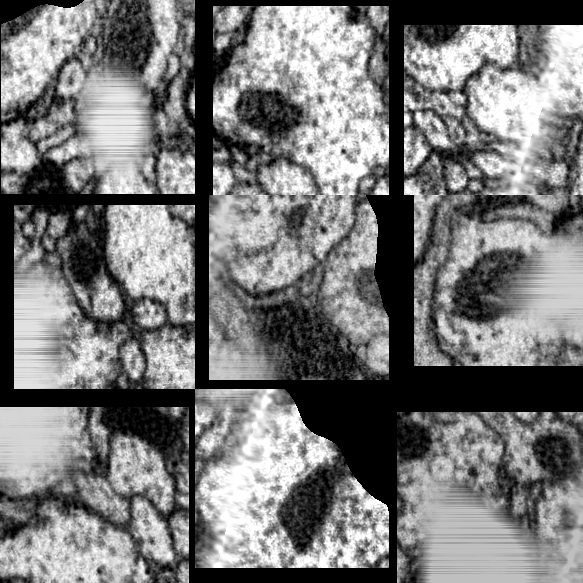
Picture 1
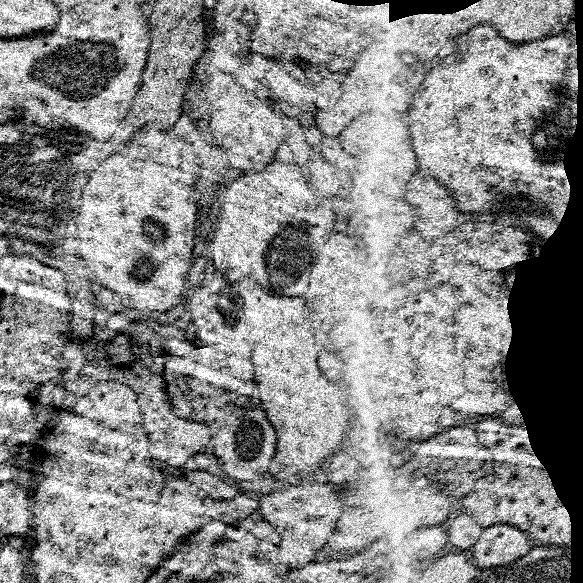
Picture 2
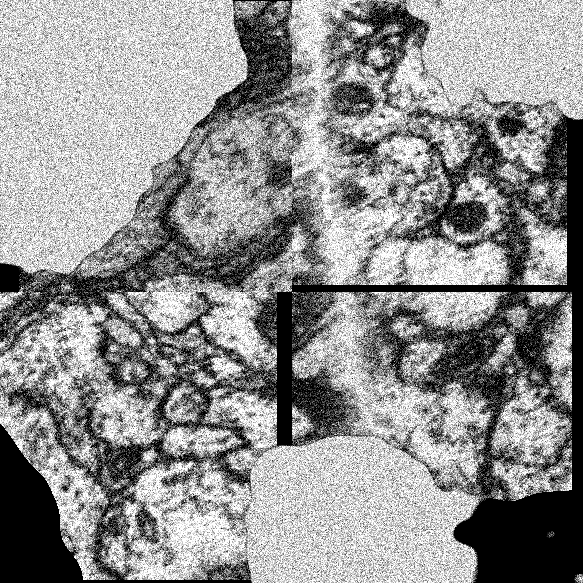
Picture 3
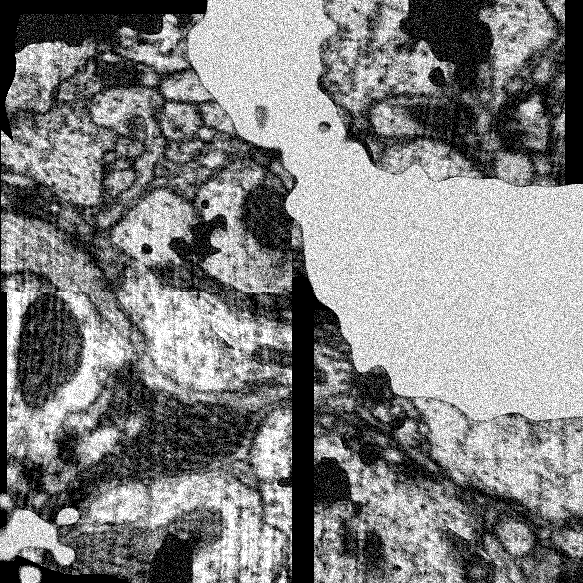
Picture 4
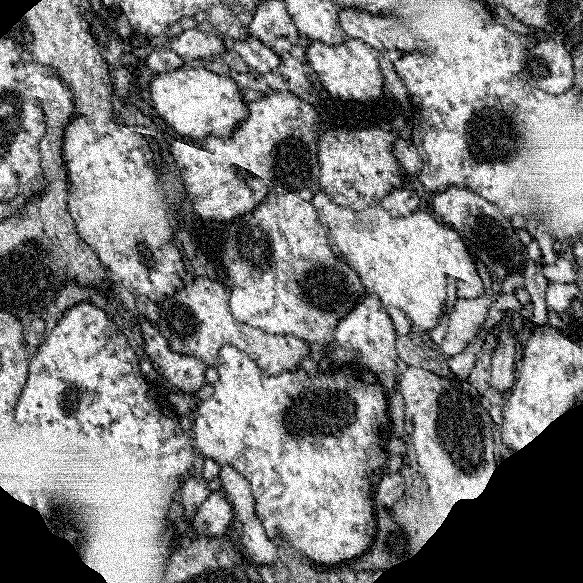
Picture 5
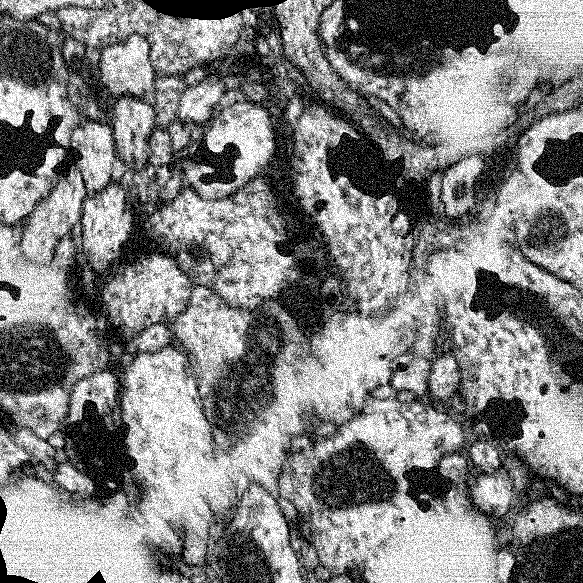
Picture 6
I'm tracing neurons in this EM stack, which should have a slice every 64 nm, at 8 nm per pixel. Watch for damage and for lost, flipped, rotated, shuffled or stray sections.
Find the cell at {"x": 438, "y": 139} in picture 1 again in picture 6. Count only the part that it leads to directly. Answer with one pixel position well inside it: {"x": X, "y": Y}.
{"x": 162, "y": 150}

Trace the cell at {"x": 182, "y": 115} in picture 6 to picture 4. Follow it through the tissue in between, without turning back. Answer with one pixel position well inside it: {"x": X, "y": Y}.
{"x": 115, "y": 183}

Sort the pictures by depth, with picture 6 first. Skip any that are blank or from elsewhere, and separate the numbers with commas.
6, 5, 1, 4, 3, 2

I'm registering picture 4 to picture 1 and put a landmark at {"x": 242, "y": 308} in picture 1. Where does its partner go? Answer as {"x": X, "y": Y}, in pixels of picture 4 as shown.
{"x": 244, "y": 405}

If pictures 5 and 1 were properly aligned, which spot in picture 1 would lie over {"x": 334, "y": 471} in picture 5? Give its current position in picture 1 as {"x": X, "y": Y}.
{"x": 279, "y": 52}

